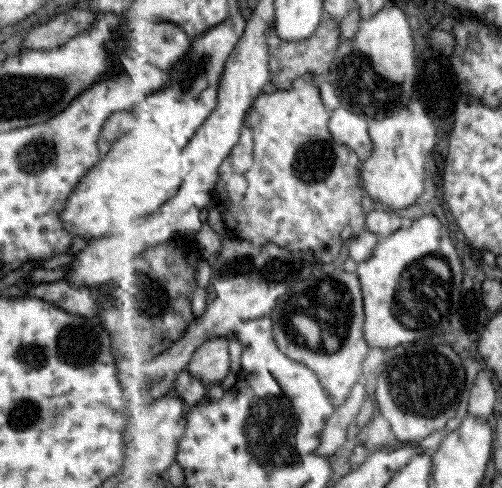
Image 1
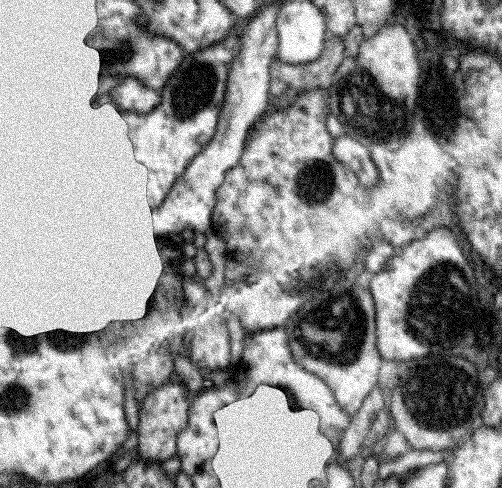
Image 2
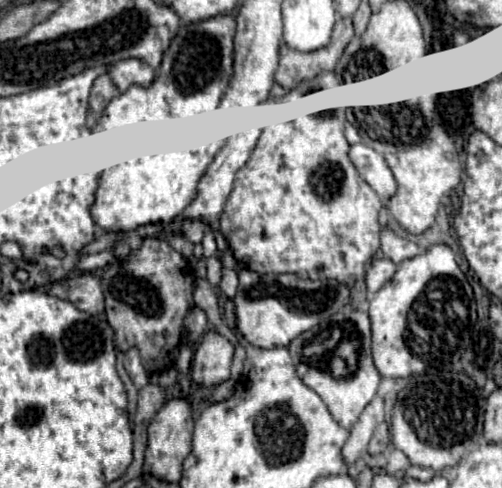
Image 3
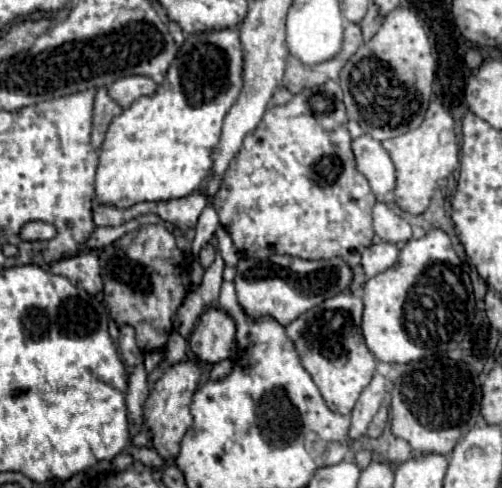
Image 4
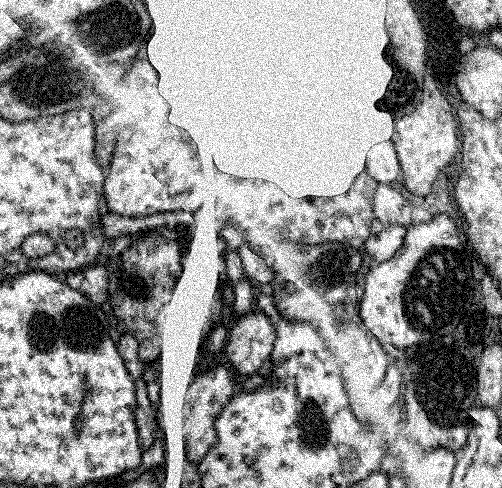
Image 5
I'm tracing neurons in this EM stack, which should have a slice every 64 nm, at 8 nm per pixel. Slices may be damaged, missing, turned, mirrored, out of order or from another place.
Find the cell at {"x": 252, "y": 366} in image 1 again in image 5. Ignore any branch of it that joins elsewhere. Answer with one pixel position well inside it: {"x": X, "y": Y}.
{"x": 294, "y": 440}

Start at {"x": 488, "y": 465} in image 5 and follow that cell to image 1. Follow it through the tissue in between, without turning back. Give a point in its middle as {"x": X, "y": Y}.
{"x": 459, "y": 466}

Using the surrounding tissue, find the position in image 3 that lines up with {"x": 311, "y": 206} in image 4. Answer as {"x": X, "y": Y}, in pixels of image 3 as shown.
{"x": 314, "y": 216}

